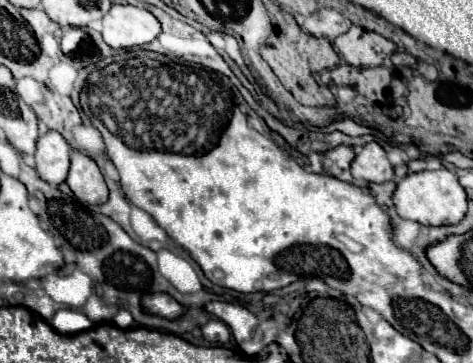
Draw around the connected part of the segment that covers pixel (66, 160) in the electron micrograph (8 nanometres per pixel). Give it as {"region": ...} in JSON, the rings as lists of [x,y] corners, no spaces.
{"region":[[[48,130],[36,140],[36,172],[42,180],[58,186],[70,168],[70,144],[60,132]]]}

